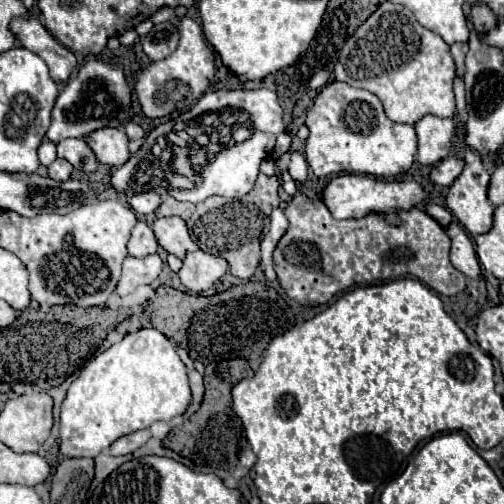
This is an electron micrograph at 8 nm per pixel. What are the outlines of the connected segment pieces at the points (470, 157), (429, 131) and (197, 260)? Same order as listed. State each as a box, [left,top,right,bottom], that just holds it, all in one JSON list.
[[446,146,494,236],[414,116,454,166],[178,250,230,294]]

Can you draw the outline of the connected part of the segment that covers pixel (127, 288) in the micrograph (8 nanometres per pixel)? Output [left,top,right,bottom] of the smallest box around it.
[116,254,164,296]

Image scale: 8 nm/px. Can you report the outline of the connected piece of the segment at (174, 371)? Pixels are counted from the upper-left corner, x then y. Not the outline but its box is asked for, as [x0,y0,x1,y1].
[60,328,190,458]

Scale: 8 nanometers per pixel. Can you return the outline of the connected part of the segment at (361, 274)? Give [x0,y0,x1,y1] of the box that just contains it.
[274,194,466,306]

